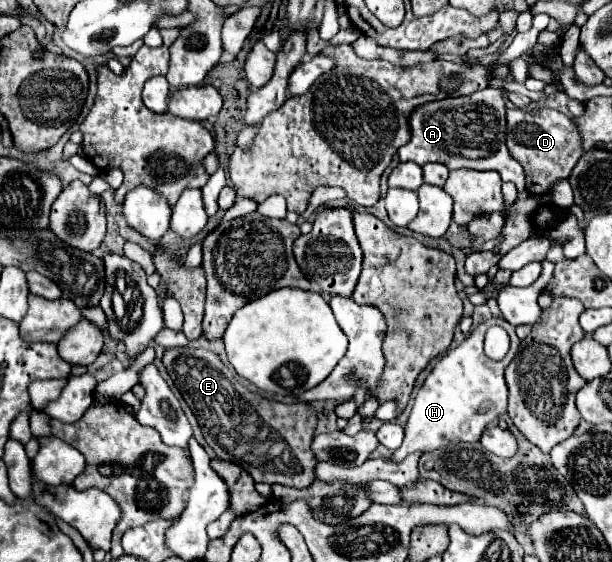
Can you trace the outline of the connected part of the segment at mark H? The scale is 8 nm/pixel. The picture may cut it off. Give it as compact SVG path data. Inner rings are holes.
M490 318L482 322L478 328L474 328L458 348L448 350L438 360L436 368L432 368L426 382L420 386L412 412L404 426L404 442L398 450L392 452L388 460L402 462L406 456L414 452L424 454L424 452L432 452L434 448L442 448L450 442L480 440L484 426L506 414L508 386L504 380L504 370L508 368L510 360L516 356L518 346L520 346L520 338L516 336L516 328L508 324L504 318ZM492 324L500 324L510 334L512 340L508 356L500 362L484 356L484 334Z

